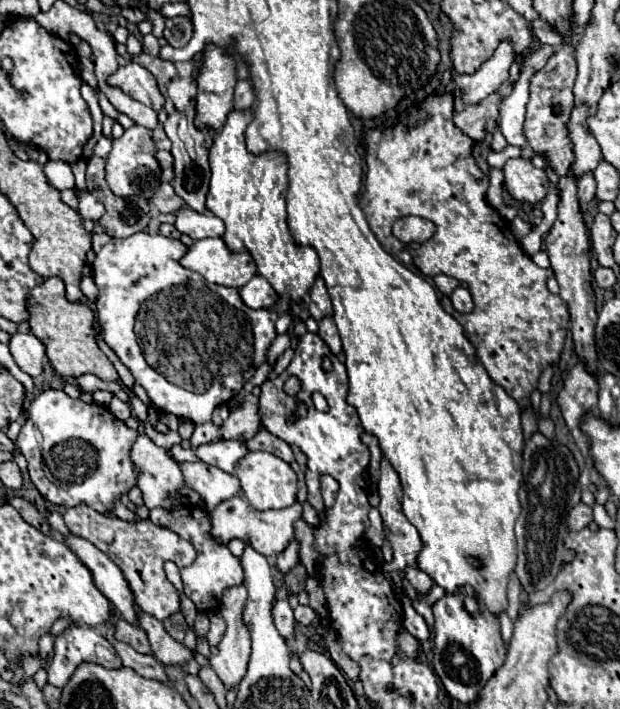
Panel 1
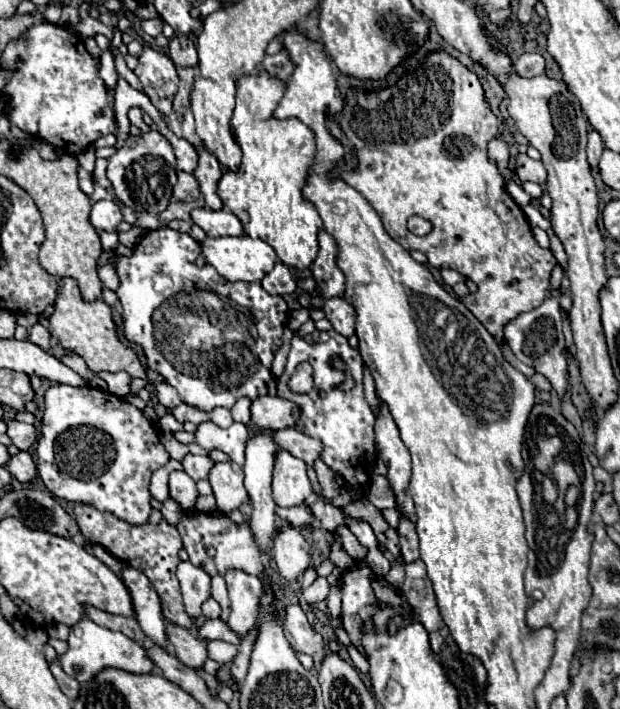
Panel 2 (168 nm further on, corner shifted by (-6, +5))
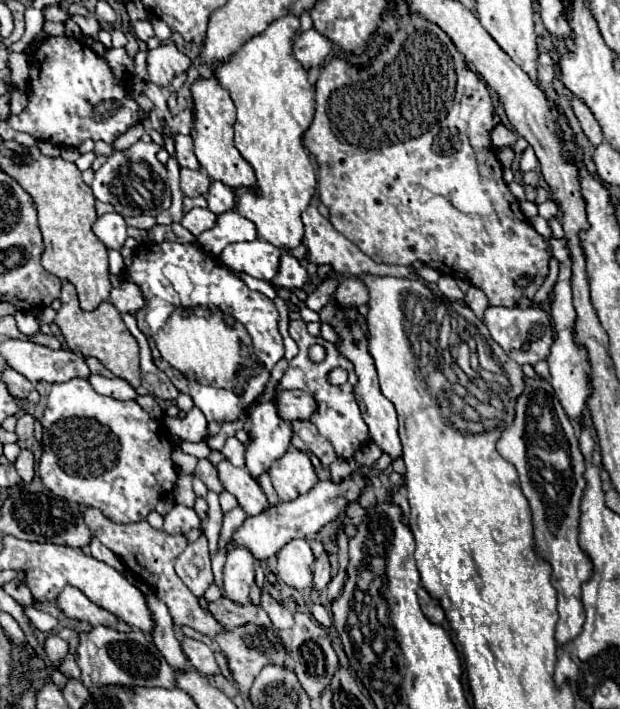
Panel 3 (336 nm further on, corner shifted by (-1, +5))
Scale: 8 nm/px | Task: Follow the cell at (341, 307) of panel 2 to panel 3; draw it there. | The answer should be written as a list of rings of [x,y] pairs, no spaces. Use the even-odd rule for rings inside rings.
[[[346,276],[342,278],[336,294],[336,302],[342,306],[360,306],[362,302],[368,302],[368,286],[364,286],[362,278],[358,276]]]

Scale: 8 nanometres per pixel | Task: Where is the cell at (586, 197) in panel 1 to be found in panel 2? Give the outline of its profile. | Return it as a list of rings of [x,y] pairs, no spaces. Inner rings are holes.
[[[591,130],[589,132],[589,144],[587,144],[587,162],[591,166],[591,170],[597,170],[599,166],[599,158],[601,158],[601,152],[603,152],[603,142],[601,142],[601,136]]]

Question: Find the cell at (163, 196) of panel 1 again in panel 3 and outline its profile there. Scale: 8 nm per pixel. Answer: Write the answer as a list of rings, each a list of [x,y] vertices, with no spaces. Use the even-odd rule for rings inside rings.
[[[188,168],[180,170],[180,190],[186,196],[206,194],[208,188],[210,188],[210,182],[212,180],[208,178],[208,174],[204,174],[200,170],[188,170]]]

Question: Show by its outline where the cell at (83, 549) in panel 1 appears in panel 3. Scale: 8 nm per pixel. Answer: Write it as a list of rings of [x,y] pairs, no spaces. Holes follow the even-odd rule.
[[[148,594],[148,606],[150,606],[154,622],[156,622],[156,628],[152,632],[156,648],[160,650],[160,654],[166,658],[166,662],[174,670],[184,670],[184,666],[188,664],[188,658],[180,646],[180,640],[174,634],[174,622],[172,622],[168,608],[154,594]]]

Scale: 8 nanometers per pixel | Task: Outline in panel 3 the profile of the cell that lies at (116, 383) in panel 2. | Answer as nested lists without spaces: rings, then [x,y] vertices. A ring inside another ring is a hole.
[[[86,356],[86,364],[90,366],[92,374],[100,374],[100,376],[106,376],[106,378],[114,378],[114,374],[112,374],[100,360],[96,360],[96,358],[92,358],[92,356]]]

